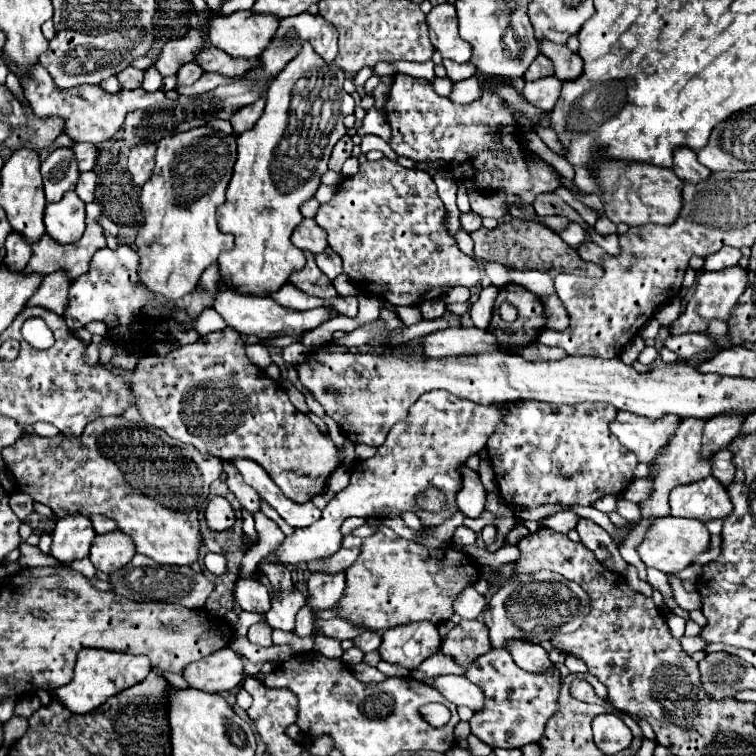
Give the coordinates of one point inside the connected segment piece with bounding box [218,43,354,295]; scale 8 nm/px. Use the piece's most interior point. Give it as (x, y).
(280, 162)

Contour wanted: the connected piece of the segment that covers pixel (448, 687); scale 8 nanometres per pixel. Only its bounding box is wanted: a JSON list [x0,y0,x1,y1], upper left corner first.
[426,675,484,711]

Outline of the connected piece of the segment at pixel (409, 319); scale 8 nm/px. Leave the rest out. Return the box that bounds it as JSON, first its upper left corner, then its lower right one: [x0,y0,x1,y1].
[384,303,422,325]

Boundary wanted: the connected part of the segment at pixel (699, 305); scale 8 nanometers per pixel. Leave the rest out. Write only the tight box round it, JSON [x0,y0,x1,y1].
[670,265,748,335]

